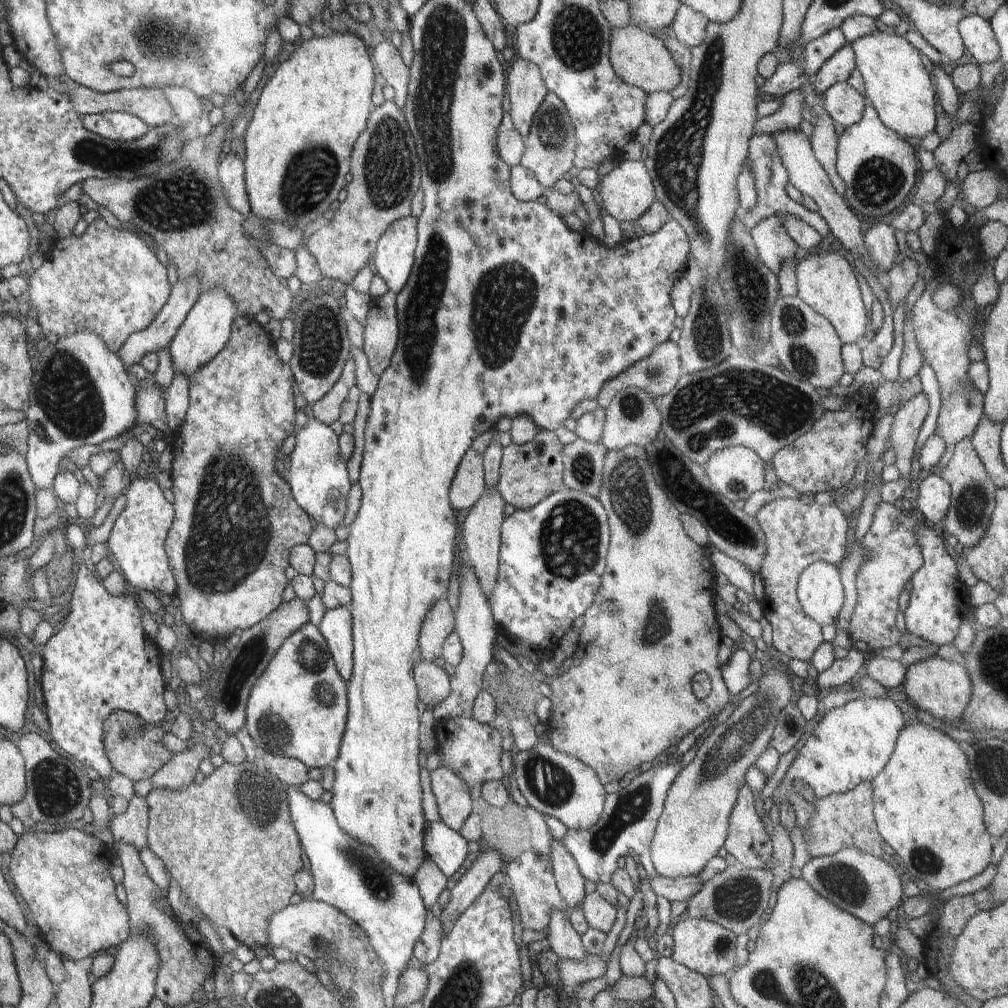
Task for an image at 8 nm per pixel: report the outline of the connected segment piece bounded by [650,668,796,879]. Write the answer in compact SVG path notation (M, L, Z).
M771 668L756 681L753 691L740 700L726 722L702 738L694 759L680 770L668 789L658 826L650 843L651 860L660 876L674 879L699 875L706 868L706 864L717 856L718 850L725 844L729 820L738 800L738 792L744 784L747 784L746 772L756 764L758 757L768 748L772 732L778 722L778 715L787 704L794 703L795 697L796 693L788 674L780 669Z

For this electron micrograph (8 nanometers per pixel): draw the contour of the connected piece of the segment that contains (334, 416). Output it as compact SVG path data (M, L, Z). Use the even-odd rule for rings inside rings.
M350 357L344 365L340 378L332 387L332 390L316 404L312 405L314 418L326 426L330 426L332 422L336 422L340 418L341 406L348 396L350 389L357 386L357 378L355 374L355 362Z

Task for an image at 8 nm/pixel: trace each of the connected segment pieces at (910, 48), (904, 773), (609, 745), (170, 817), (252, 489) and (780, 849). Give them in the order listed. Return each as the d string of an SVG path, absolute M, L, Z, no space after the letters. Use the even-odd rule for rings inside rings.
M876 30L850 44L856 56L856 69L866 85L866 101L876 109L882 124L910 138L924 138L935 132L936 92L932 78L926 71L919 50L905 37Z
M916 722L899 732L895 749L882 772L871 780L874 818L885 842L896 851L903 875L920 883L928 892L940 892L978 876L990 866L995 843L983 821L983 806L973 786L970 763L948 734L938 728Z
M628 445L622 450L607 450L605 463L602 473L600 492L597 498L600 504L608 512L608 522L610 522L610 548L608 548L608 558L606 558L606 570L602 573L600 588L596 592L594 602L584 613L584 625L579 628L579 642L576 652L572 655L572 665L568 670L562 670L559 674L548 678L540 672L538 680L546 682L552 690L549 697L552 701L552 714L545 723L546 738L556 750L573 756L586 766L589 766L605 785L608 782L618 782L625 774L638 768L642 762L654 762L658 756L666 750L673 751L680 742L703 724L705 720L712 716L718 716L725 708L728 701L732 699L731 692L728 692L722 676L720 676L720 665L718 664L718 647L721 643L721 629L716 620L713 599L717 594L717 582L715 580L717 571L715 570L706 547L701 547L693 541L684 531L680 521L680 513L674 503L666 496L666 493L656 484L651 471L648 456L644 448L640 446ZM705 670L711 677L711 691L703 699L698 699L692 692L692 677L696 672Z
M224 761L220 767L206 776L202 784L188 784L186 788L180 790L164 790L164 788L153 788L150 794L146 797L147 811L149 816L147 844L149 849L168 868L172 878L178 882L180 890L187 896L189 905L193 907L197 913L203 915L208 922L218 928L224 926L228 928L234 938L254 950L258 946L268 947L268 922L274 914L278 914L280 910L286 908L290 904L290 898L297 893L297 888L294 882L294 876L298 874L298 870L302 868L302 853L300 839L295 831L295 826L292 826L292 819L289 811L288 799L286 796L285 784L270 772L265 766L261 766L257 761L244 761L238 766L234 766L229 762Z
M239 315L232 322L231 329L232 332L226 348L223 348L222 352L219 352L206 366L199 368L198 372L194 372L189 378L188 412L184 424L178 429L178 434L173 437L172 454L174 460L170 472L175 515L165 540L166 554L177 584L176 595L178 594L178 600L180 600L179 610L182 618L195 635L201 637L202 640L207 639L213 643L223 643L224 639L234 630L240 628L245 631L258 622L262 622L270 616L275 608L278 608L278 605L282 604L282 592L289 583L286 573L284 573L286 568L290 566L289 552L293 546L307 543L312 532L309 516L296 504L287 479L284 477L282 480L274 470L276 452L279 452L284 440L290 435L294 435L298 429L295 423L297 408L294 405L294 393L292 392L295 378L289 365L285 364L276 354L275 340L253 316Z
M774 824L774 832L772 832L771 841L773 844L774 858L774 886L780 888L784 882L788 882L792 877L792 858L794 848L790 834L786 832L786 828L779 824Z

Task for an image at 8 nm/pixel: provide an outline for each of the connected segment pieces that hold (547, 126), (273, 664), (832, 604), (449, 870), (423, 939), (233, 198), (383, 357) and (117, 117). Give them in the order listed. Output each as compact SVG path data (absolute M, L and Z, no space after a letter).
M552 92L546 94L546 98L534 115L530 132L524 136L524 144L521 164L530 172L534 172L538 182L544 188L553 188L555 182L562 179L572 168L577 146L574 126L564 102L556 94Z
M306 623L302 625L302 628L298 629L298 632L294 632L292 636L288 636L288 638L286 638L286 642L284 642L284 644L282 644L282 646L278 649L274 658L270 660L270 664L266 666L266 670L264 670L264 672L260 675L260 678L258 678L258 680L254 683L246 705L245 727L258 748L264 749L266 752L272 752L272 748L274 748L274 752L278 750L278 754L282 754L282 756L288 756L290 758L300 760L300 762L305 764L308 768L323 768L330 767L340 754L340 745L346 730L348 713L349 704L347 682L344 682L344 678L338 674L334 657L330 654L330 649L328 648L326 639L322 636L318 627L312 625L312 623Z
M822 561L810 564L799 576L797 597L810 620L834 626L845 601L838 567Z
M430 821L424 830L424 850L447 877L457 877L468 856L468 841L442 821Z
M426 907L424 930L418 942L412 946L413 956L422 964L434 962L439 955L442 940L442 927L438 918Z
M228 153L218 165L218 180L222 184L222 192L230 204L244 218L251 217L250 203L246 194L245 166L239 156Z
M388 290L383 296L372 298L369 305L362 349L372 372L379 377L390 366L398 344L396 295Z
M122 111L82 115L84 128L114 142L132 142L150 132L150 127L137 116Z

